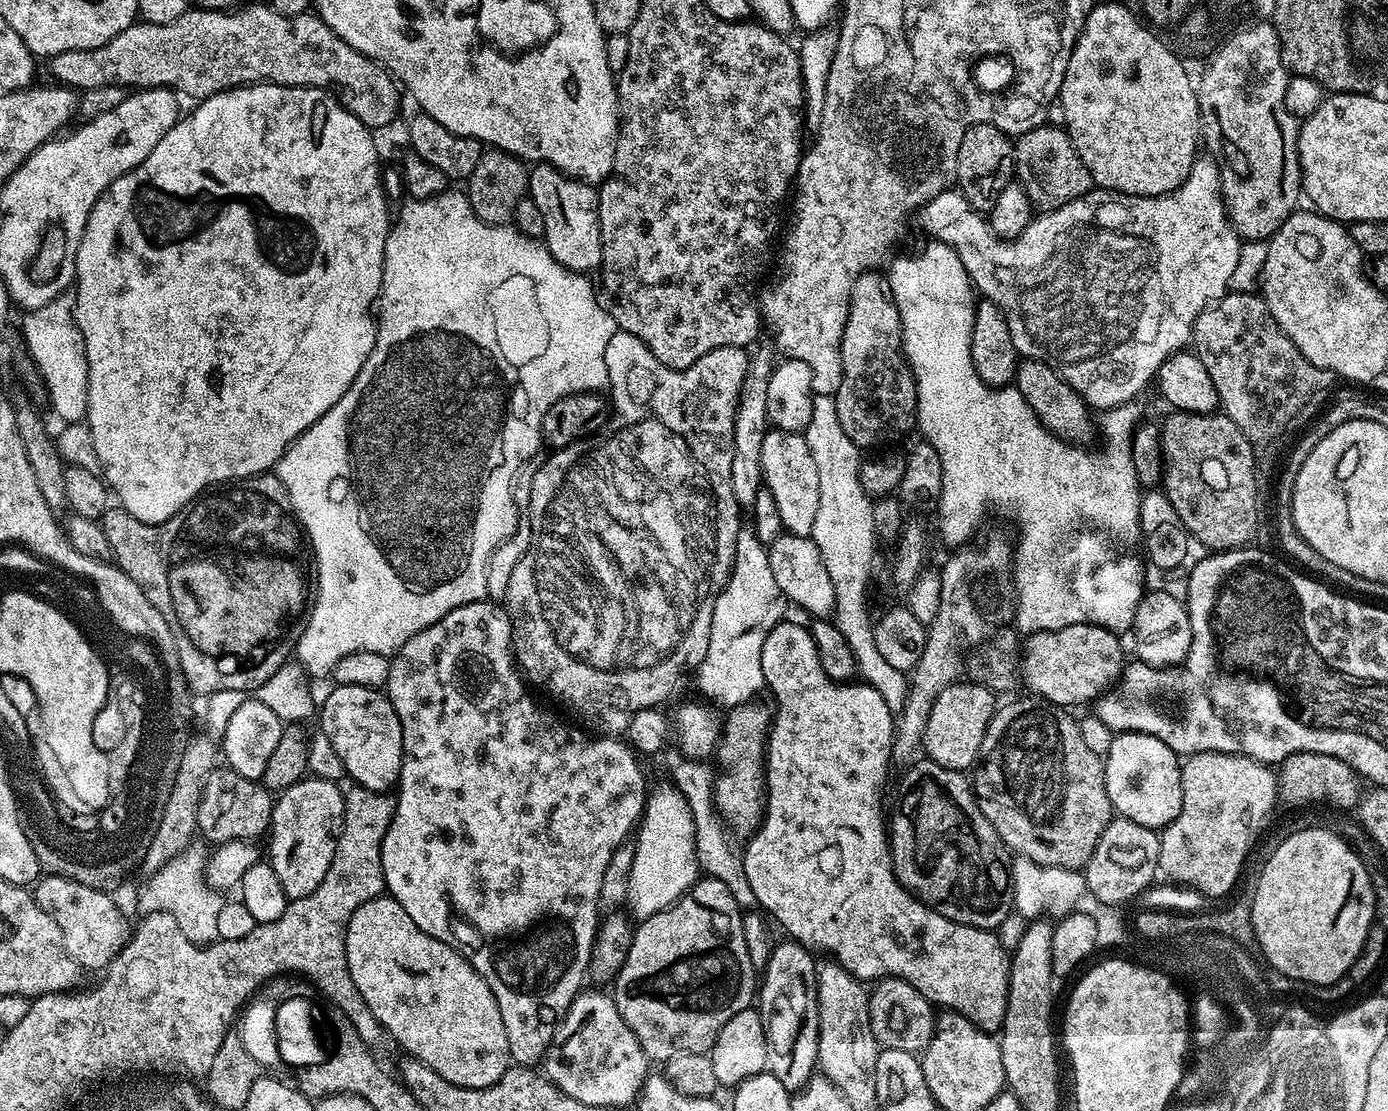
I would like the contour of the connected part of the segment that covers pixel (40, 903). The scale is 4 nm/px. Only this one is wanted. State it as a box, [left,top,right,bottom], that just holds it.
[34,878,130,970]

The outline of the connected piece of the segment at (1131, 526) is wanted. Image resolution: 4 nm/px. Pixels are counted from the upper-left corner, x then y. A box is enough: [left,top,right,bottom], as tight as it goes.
[886,242,1146,634]

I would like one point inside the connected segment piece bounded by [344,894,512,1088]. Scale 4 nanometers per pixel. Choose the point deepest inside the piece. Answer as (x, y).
(424, 993)

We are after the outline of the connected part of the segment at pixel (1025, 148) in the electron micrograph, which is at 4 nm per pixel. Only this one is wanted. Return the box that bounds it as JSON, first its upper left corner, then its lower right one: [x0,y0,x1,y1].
[1014,122,1093,213]

